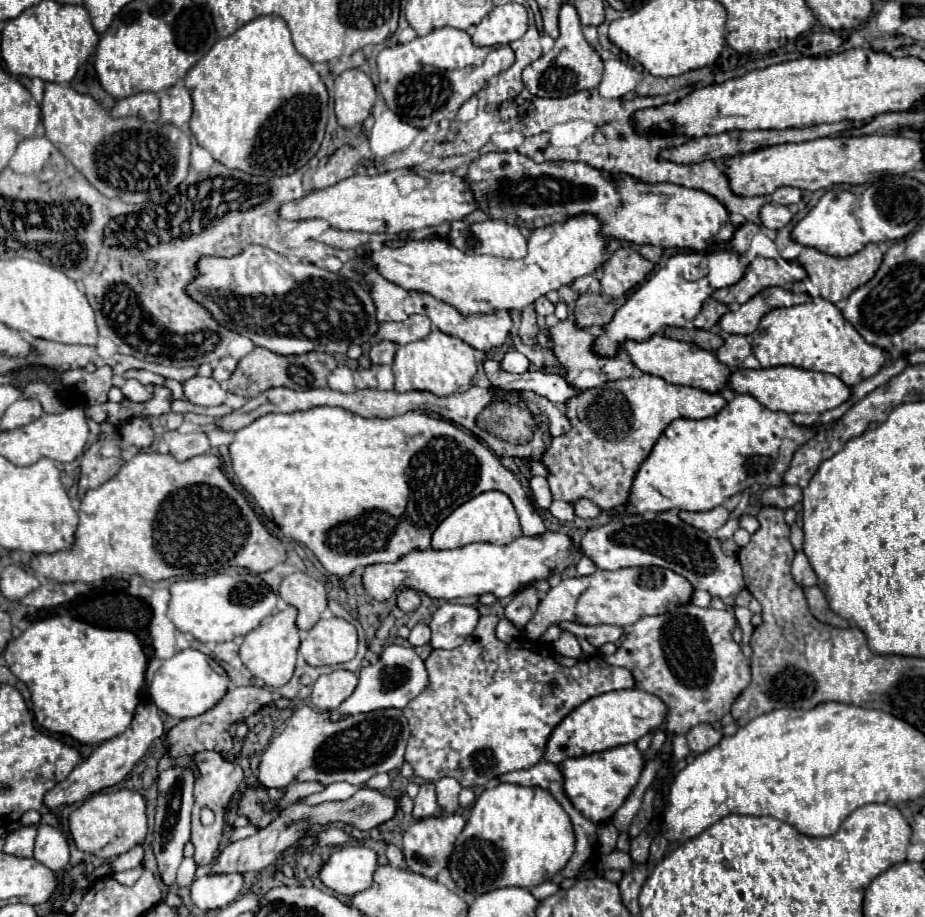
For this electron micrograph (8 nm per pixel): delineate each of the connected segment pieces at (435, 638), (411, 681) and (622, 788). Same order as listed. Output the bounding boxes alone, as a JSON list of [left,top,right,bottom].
[[430,603,480,649],[330,640,428,721],[560,745,644,823]]

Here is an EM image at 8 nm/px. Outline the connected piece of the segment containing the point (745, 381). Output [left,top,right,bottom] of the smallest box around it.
[728,367,852,413]

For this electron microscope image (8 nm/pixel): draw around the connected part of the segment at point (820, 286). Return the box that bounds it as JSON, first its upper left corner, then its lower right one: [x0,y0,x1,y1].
[792,243,882,303]

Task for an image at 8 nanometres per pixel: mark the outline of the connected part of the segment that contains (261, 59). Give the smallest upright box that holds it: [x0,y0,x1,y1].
[184,15,328,177]

